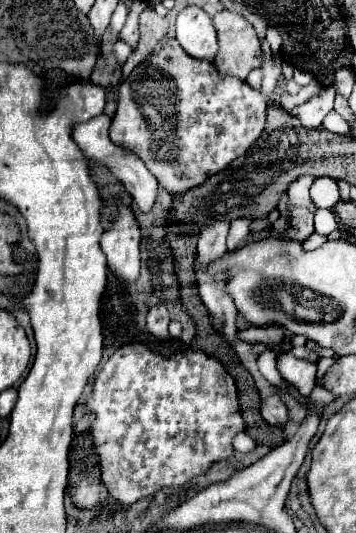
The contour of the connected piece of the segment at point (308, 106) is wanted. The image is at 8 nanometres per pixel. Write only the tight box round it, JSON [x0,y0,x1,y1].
[287,86,335,128]

